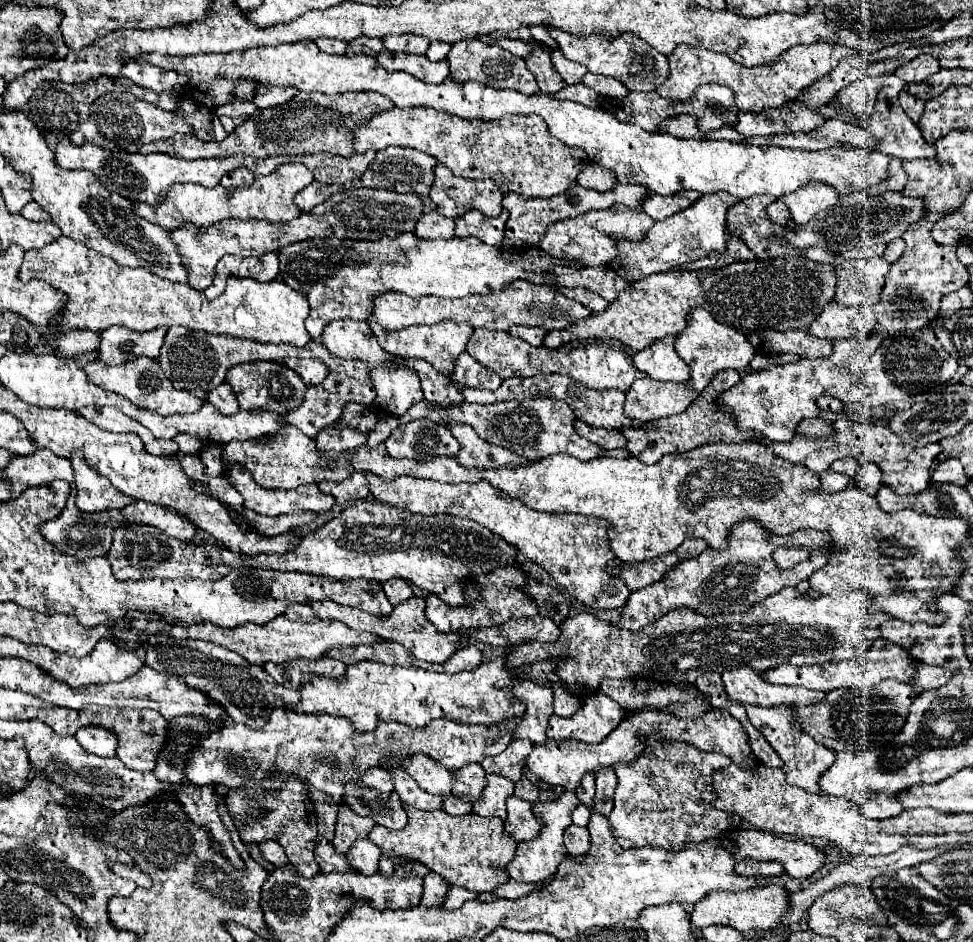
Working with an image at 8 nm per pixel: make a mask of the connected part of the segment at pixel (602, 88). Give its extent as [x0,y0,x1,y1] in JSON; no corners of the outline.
[584,72,628,98]

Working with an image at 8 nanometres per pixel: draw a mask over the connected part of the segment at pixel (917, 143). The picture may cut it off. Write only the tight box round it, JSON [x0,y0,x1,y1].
[868,100,936,160]

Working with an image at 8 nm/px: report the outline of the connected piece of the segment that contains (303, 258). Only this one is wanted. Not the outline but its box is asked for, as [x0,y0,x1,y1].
[278,232,582,340]

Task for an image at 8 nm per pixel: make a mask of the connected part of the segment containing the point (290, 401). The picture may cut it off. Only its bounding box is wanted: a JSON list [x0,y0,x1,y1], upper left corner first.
[226,362,306,414]

